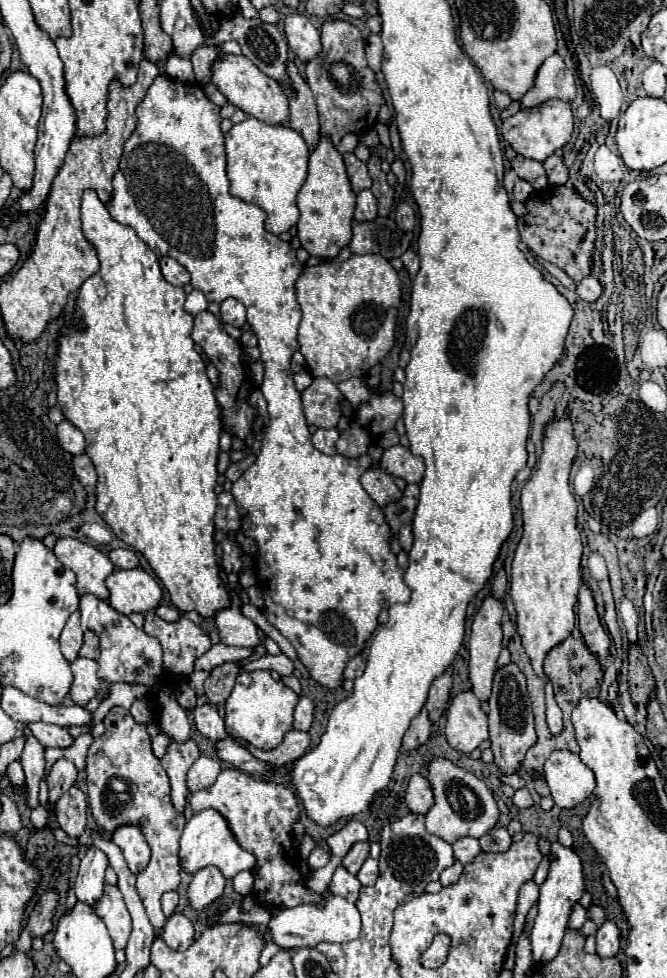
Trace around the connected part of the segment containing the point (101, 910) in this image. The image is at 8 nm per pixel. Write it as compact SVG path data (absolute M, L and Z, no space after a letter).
M105 884L105 894L99 900L99 906L95 908L95 912L105 922L115 948L125 948L131 934L131 916L127 912L127 906L117 886Z

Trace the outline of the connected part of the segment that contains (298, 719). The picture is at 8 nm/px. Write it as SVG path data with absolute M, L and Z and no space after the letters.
M301 696L299 704L295 708L293 728L307 732L311 728L311 724L313 724L313 718L315 718L315 704L313 704L313 700L307 698L307 696Z

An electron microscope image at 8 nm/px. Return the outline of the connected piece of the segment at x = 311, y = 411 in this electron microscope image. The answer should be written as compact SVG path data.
M313 378L313 384L301 392L301 402L309 424L317 428L337 428L343 394L329 378Z

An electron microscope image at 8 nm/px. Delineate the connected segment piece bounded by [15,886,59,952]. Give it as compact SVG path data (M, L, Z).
M47 888L41 896L39 902L35 904L33 912L27 918L25 930L21 932L21 938L15 942L15 950L19 952L29 952L31 950L31 940L33 936L43 936L53 930L53 916L59 904L59 894L55 888Z

